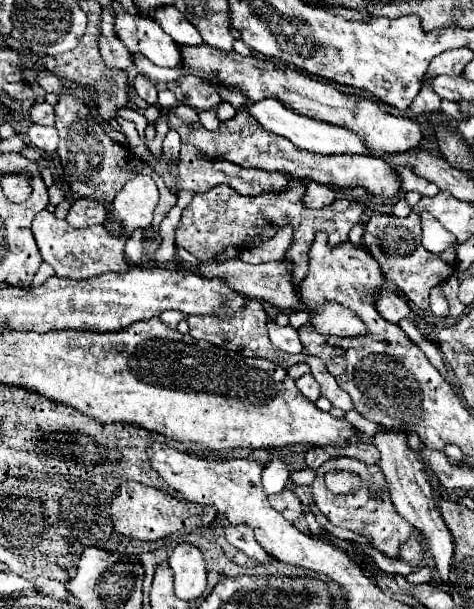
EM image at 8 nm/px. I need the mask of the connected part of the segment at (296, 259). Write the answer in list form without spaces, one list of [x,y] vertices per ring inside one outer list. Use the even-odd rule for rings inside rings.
[[[294,181],[292,187],[284,193],[264,193],[260,197],[242,197],[228,185],[212,187],[206,193],[196,193],[192,203],[182,211],[182,219],[176,229],[176,245],[184,247],[200,261],[206,261],[222,253],[226,247],[236,247],[236,249],[258,247],[264,241],[272,239],[276,231],[282,229],[286,223],[292,223],[294,239],[286,253],[286,259],[292,259],[294,285],[298,291],[298,285],[306,275],[308,249],[316,233],[324,231],[328,235],[330,245],[344,243],[348,239],[348,231],[360,221],[364,211],[364,205],[360,207],[360,203],[348,199],[336,199],[328,207],[312,211],[302,205],[302,195],[304,195],[304,187],[300,181]]]

